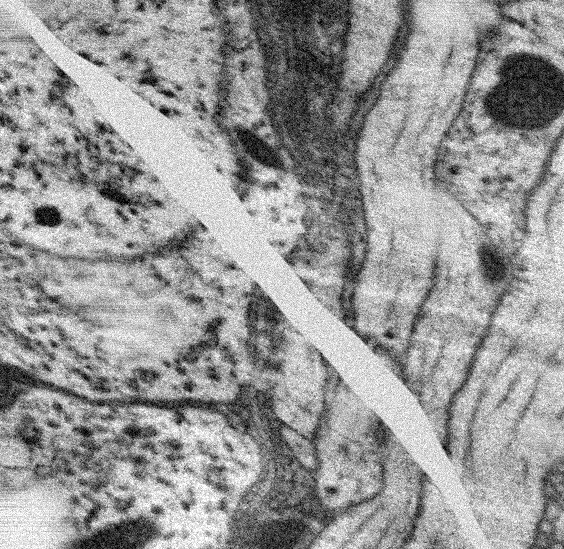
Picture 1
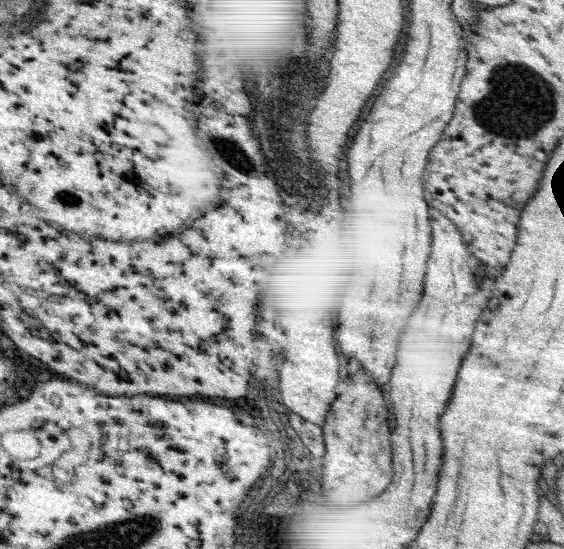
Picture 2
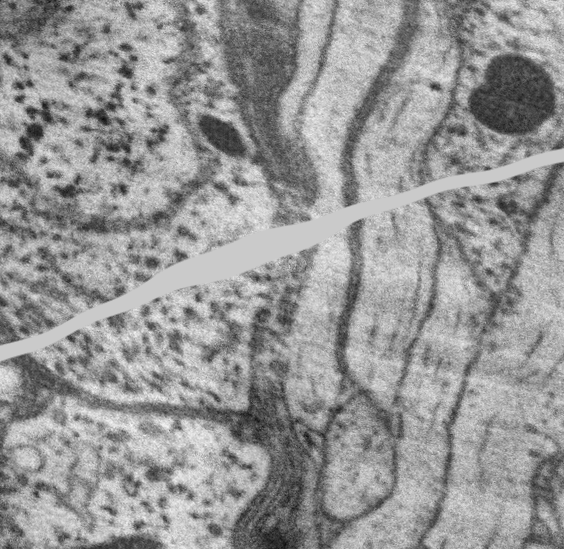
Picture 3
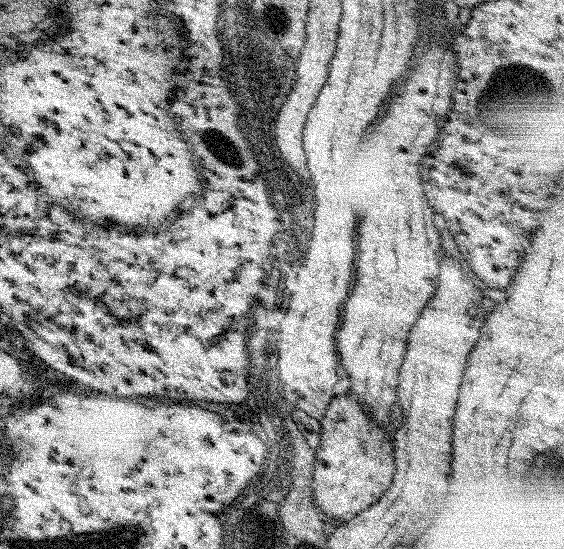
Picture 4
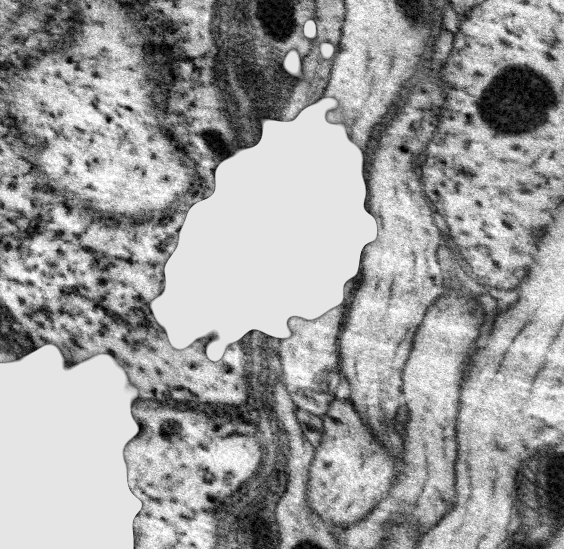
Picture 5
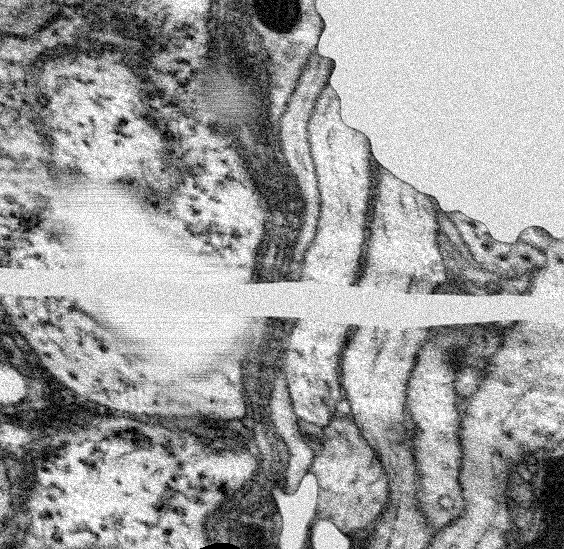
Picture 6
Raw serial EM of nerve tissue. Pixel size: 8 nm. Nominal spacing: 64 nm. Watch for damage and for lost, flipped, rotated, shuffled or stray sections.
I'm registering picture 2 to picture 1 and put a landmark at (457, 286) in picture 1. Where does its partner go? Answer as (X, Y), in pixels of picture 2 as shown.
(438, 301)

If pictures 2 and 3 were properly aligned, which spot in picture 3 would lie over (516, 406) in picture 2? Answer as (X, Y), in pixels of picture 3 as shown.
(518, 412)

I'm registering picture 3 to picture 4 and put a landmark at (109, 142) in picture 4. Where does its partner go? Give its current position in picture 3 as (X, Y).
(106, 133)

